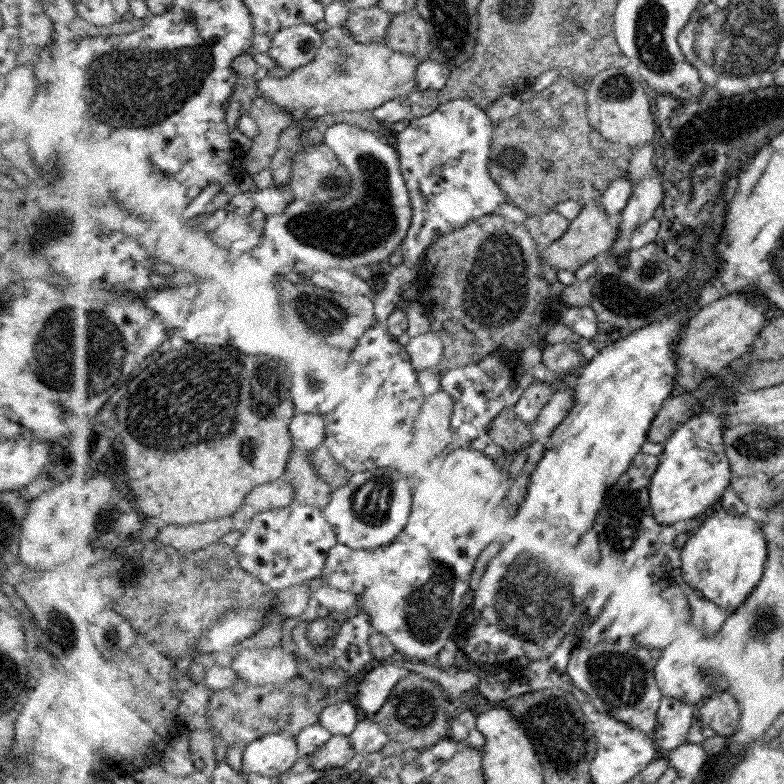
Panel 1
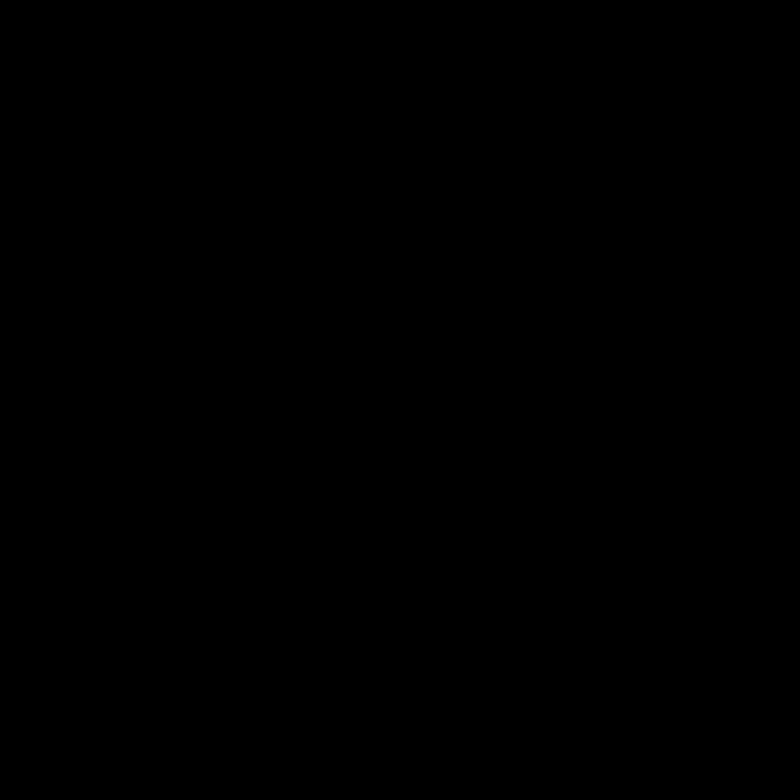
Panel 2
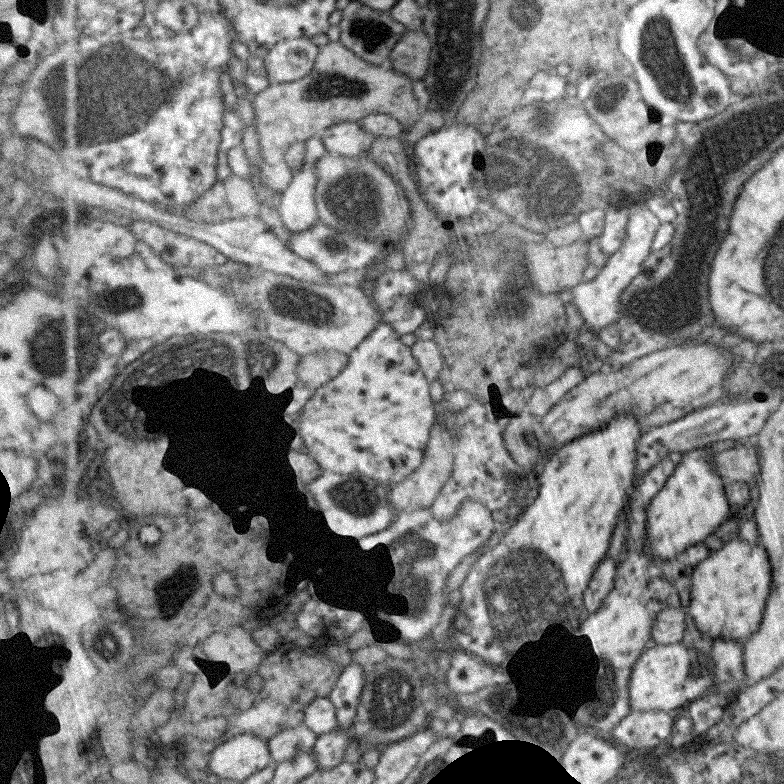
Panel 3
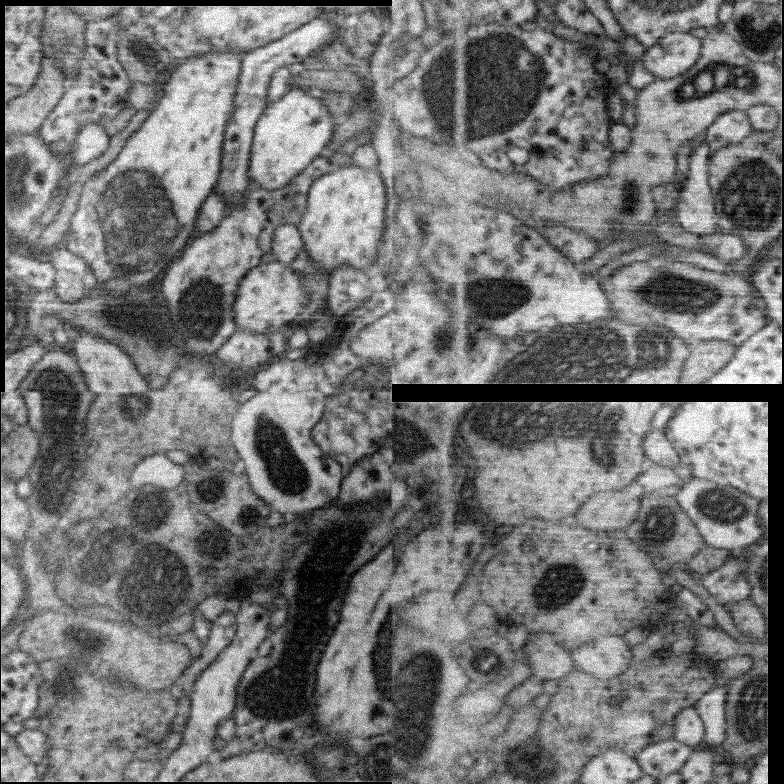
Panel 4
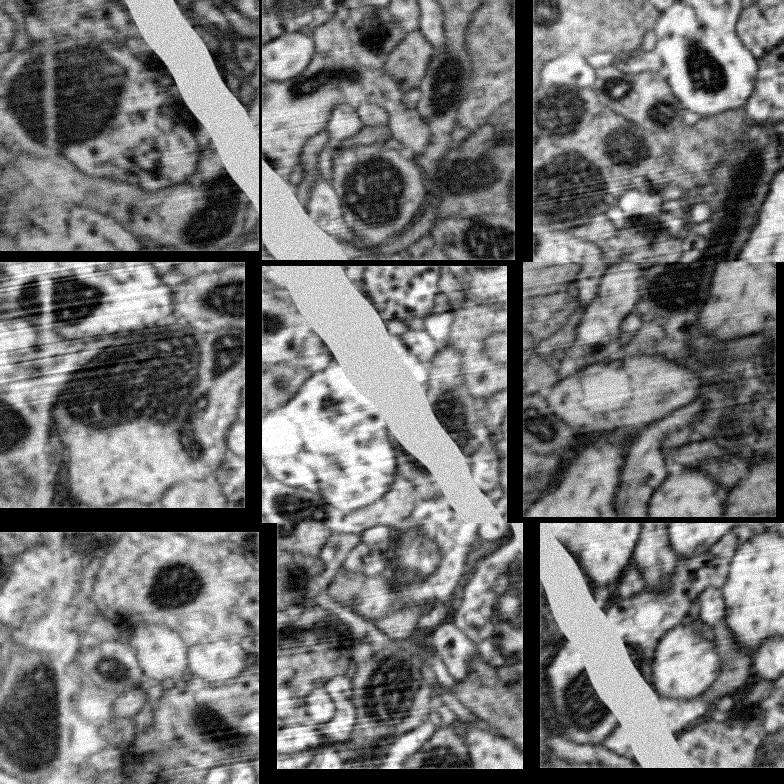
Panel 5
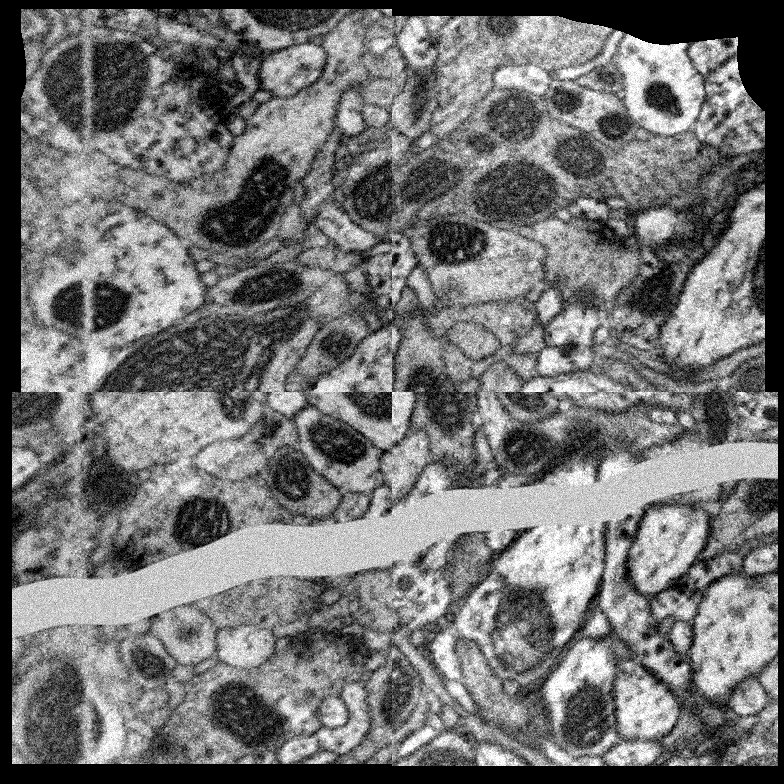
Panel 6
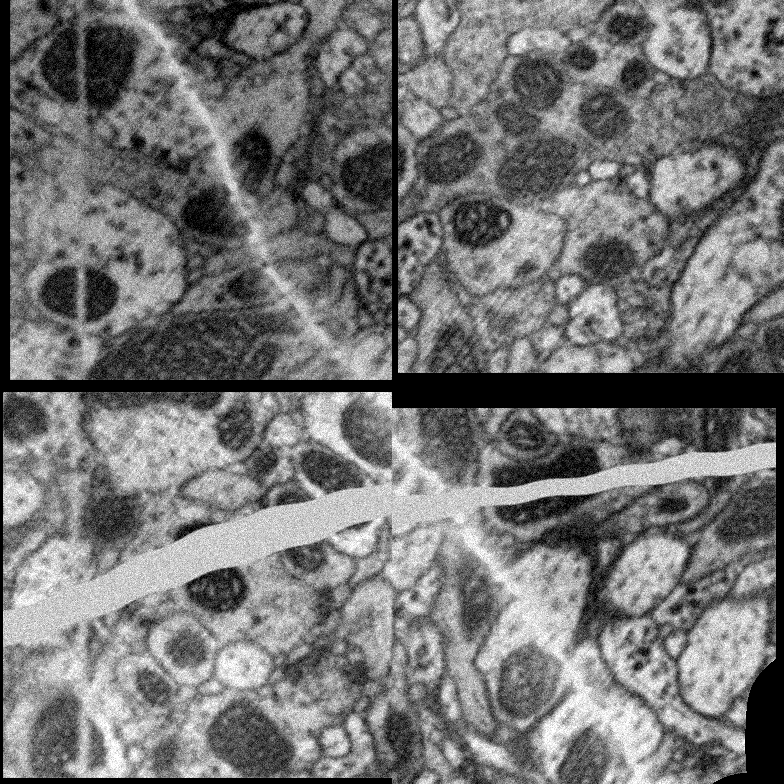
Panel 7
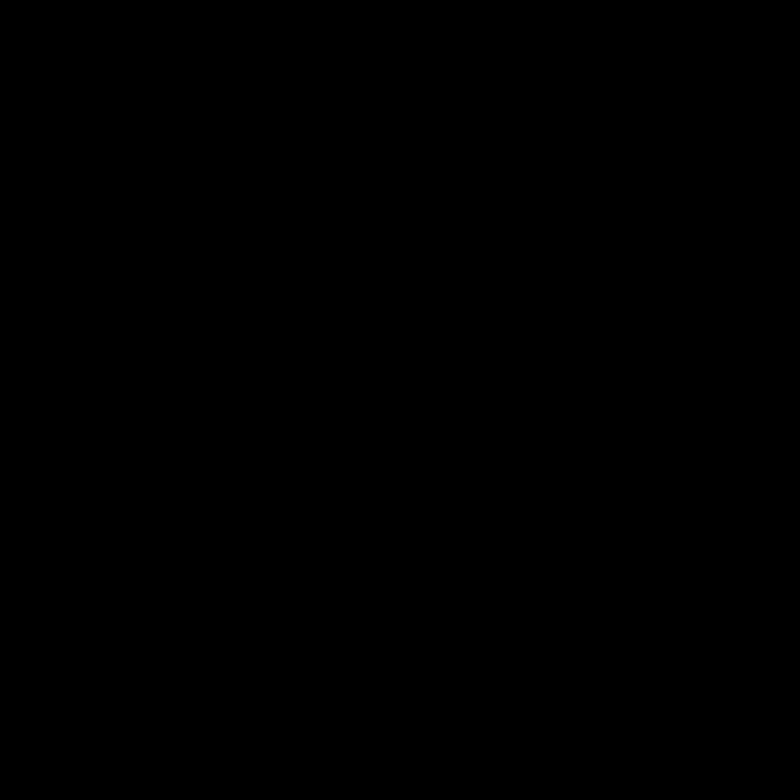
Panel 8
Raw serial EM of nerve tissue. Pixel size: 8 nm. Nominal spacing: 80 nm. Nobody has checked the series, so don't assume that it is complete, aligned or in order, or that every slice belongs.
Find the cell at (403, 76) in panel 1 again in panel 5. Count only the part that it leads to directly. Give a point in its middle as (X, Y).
(200, 219)

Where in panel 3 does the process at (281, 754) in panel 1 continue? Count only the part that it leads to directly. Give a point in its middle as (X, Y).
(240, 759)

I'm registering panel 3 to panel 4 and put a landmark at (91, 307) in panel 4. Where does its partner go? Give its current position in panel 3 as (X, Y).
(479, 693)

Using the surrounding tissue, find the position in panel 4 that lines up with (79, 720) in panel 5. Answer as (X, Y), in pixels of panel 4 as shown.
(461, 719)

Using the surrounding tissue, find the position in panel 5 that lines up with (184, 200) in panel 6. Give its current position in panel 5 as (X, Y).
(149, 206)

